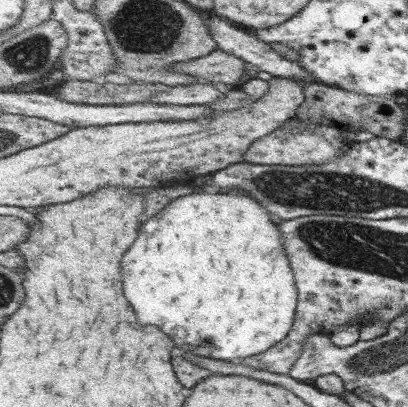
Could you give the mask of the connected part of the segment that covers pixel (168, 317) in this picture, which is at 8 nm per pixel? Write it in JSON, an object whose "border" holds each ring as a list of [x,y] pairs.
{"border":[[[203,187],[200,192],[198,190],[172,201],[159,214],[147,220],[147,223],[143,225],[141,239],[135,243],[135,249],[131,249],[127,257],[123,257],[125,293],[131,305],[135,305],[135,311],[139,313],[139,321],[143,321],[143,325],[159,325],[177,343],[177,347],[185,351],[191,351],[199,357],[213,357],[213,359],[225,359],[225,361],[263,353],[271,349],[273,345],[277,345],[279,341],[283,341],[295,323],[299,291],[297,291],[294,269],[283,247],[284,235],[280,227],[277,227],[277,221],[264,205],[261,205],[249,192],[239,188],[225,193]]]}

